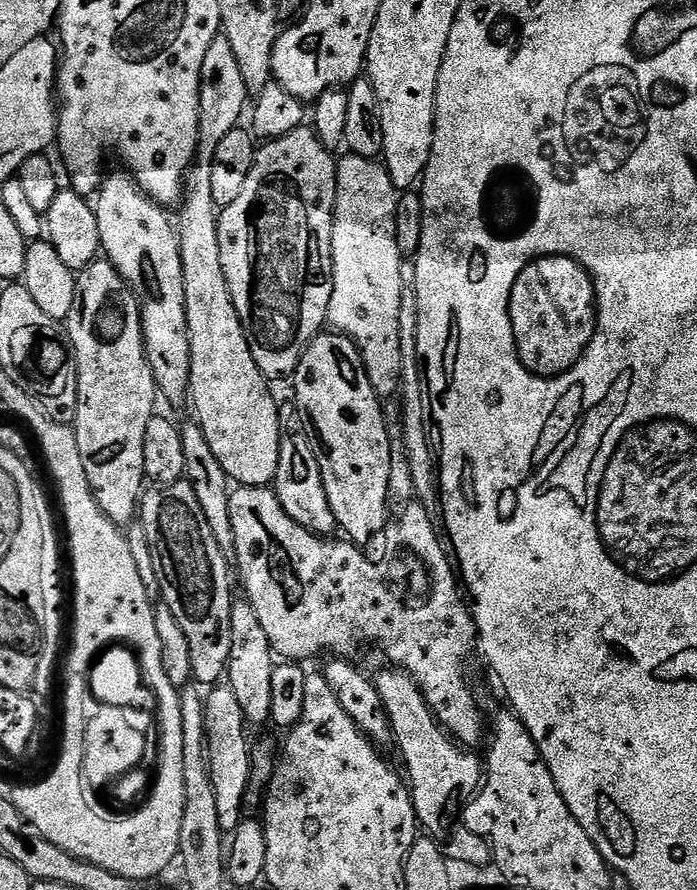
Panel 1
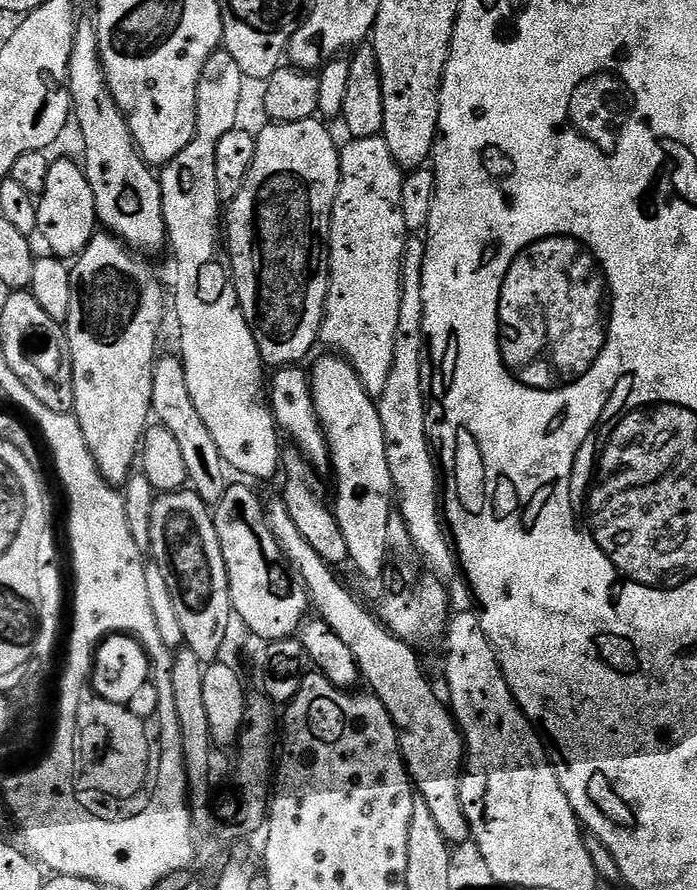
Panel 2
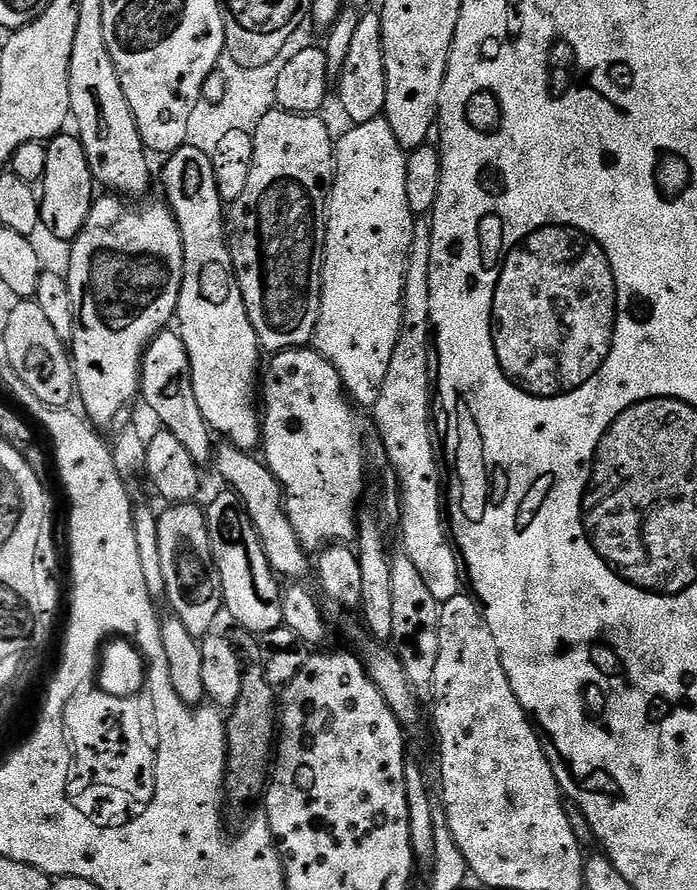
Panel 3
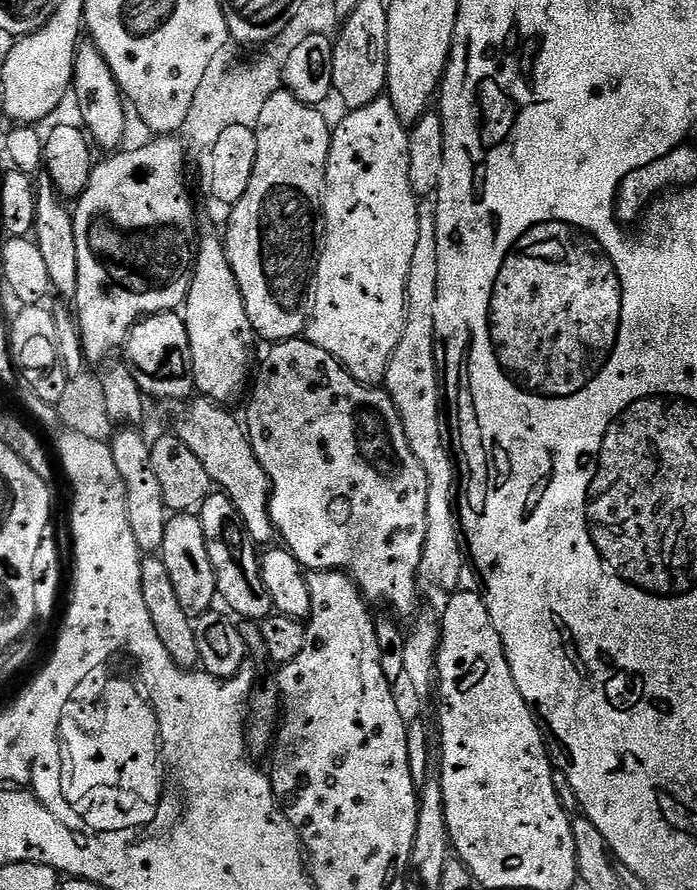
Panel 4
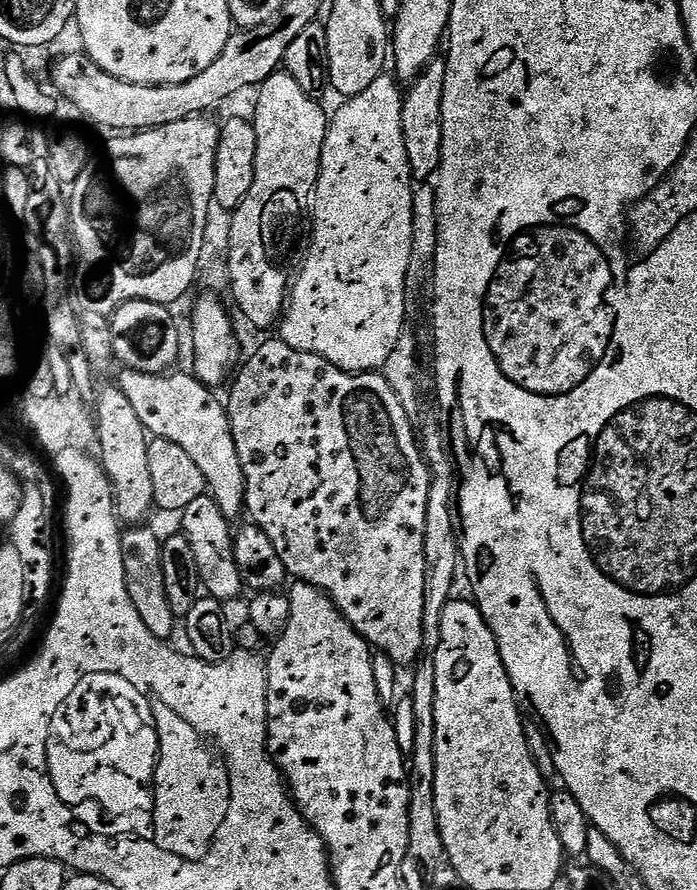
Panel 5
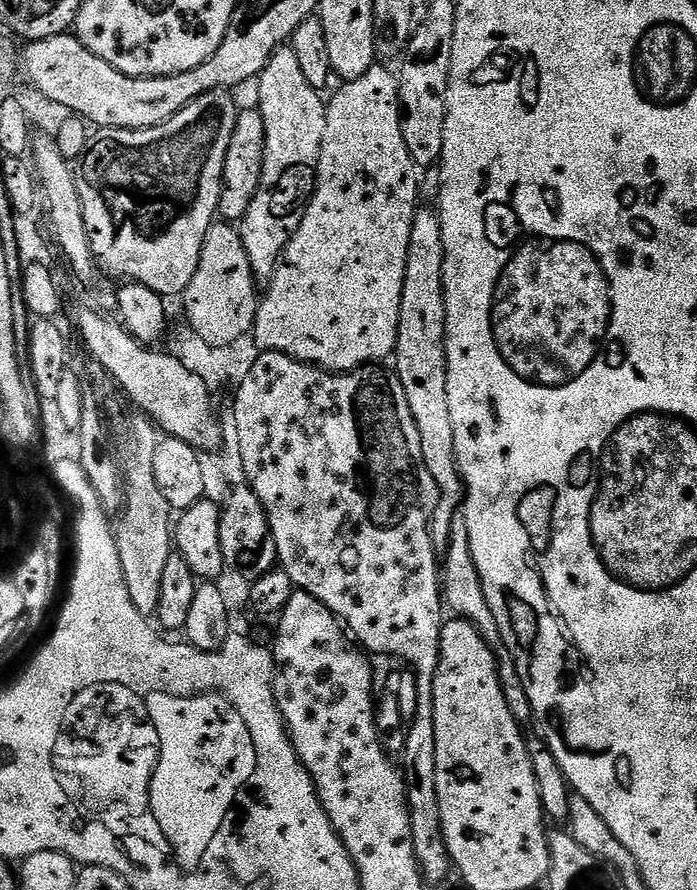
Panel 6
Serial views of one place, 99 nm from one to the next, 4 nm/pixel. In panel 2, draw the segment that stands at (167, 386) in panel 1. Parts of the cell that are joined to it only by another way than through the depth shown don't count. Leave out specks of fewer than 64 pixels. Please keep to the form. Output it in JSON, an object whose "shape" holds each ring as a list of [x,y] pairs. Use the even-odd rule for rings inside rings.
{"shape":[[[81,19],[76,25],[74,46],[70,50],[68,89],[72,91],[74,124],[84,135],[82,167],[88,175],[90,190],[94,190],[96,219],[104,224],[116,239],[140,254],[156,252],[165,247],[168,227],[162,210],[162,190],[157,173],[140,156],[128,118],[122,114],[118,102],[108,89],[104,77],[104,64],[100,60],[100,47],[95,19]]]}

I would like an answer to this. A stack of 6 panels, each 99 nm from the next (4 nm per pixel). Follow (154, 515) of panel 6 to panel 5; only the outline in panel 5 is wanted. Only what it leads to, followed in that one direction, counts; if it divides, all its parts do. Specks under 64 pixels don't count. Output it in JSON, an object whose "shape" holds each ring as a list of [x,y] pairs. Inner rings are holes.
{"shape":[[[132,526],[122,535],[122,566],[126,570],[126,586],[130,594],[130,602],[134,602],[134,610],[146,622],[146,630],[160,640],[171,641],[176,632],[178,617],[172,612],[170,598],[166,598],[166,578],[162,570],[161,537],[156,537],[148,526]]]}

